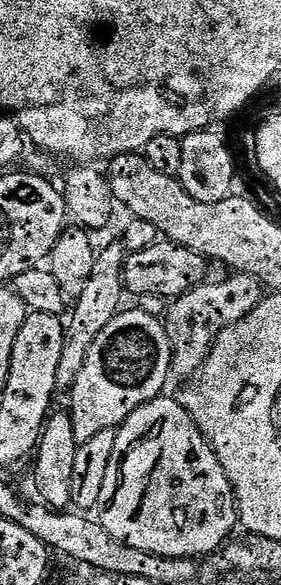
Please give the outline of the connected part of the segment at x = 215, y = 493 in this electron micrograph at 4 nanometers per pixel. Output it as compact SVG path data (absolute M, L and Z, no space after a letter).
M161 397L139 407L119 428L119 442L128 443L129 451L125 455L123 452L118 467L120 488L112 504L103 508L102 522L110 537L126 545L134 545L134 549L146 549L146 553L167 559L195 560L196 555L212 555L221 546L220 551L232 539L236 523L238 527L236 490L232 488L212 444L204 436L201 424L196 422L179 398L168 398Z

